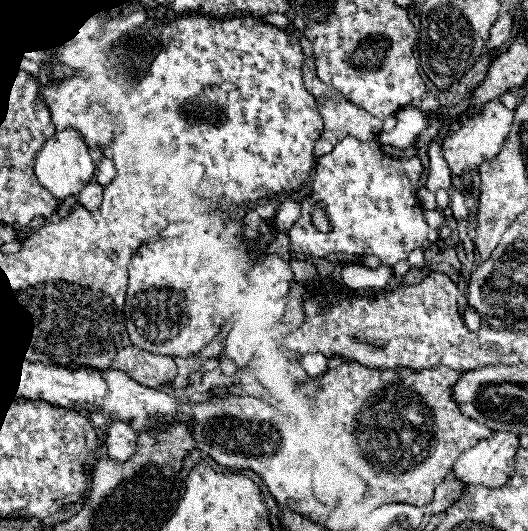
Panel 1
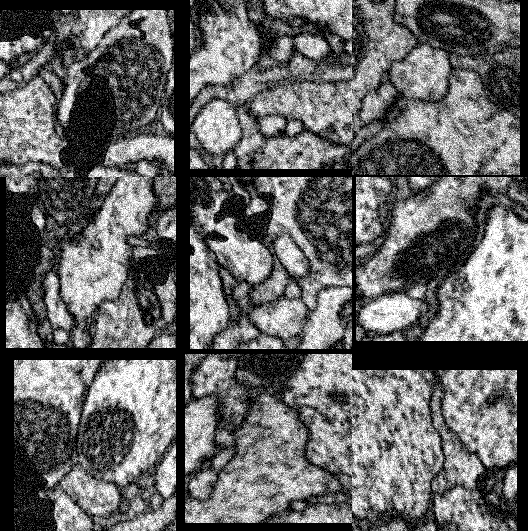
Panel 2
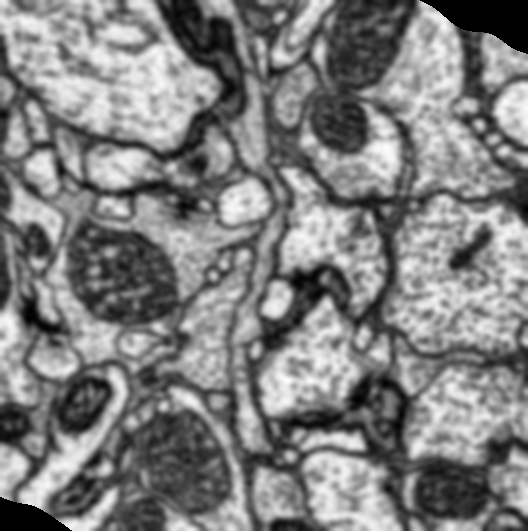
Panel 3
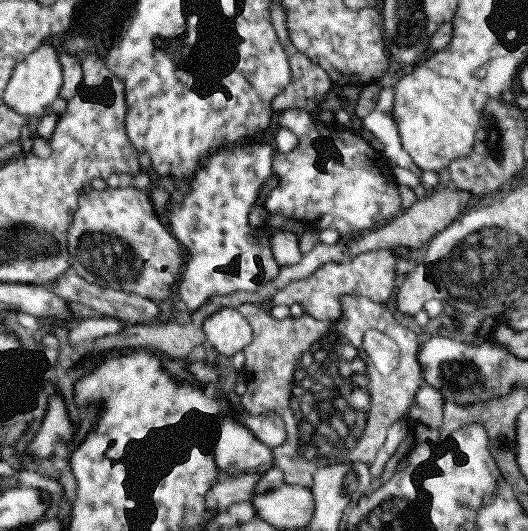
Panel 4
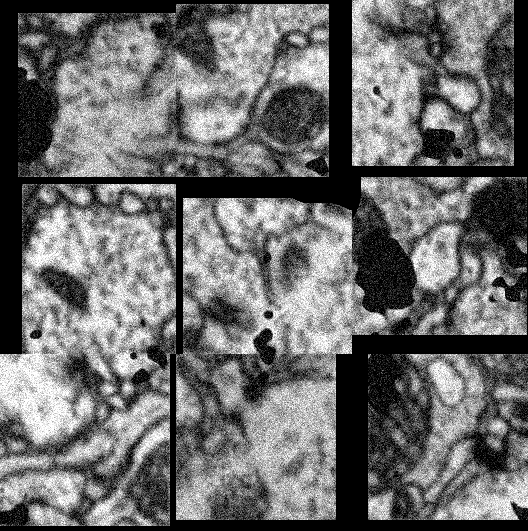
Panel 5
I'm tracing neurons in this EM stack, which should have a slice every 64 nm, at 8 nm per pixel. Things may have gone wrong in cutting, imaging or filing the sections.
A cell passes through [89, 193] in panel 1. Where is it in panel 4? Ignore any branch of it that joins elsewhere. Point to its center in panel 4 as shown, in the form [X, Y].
[41, 147]

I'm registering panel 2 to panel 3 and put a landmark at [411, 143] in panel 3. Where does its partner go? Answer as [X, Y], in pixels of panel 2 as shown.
[274, 512]

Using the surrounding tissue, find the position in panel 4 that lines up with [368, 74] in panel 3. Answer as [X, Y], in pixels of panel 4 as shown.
[41, 231]

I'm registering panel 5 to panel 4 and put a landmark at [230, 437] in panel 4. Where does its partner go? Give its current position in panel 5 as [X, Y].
[432, 103]

